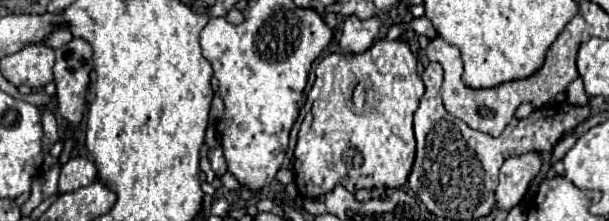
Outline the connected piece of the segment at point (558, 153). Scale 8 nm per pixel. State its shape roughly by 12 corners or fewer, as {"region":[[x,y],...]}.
{"region":[[574,134],[564,136],[554,148],[552,160],[560,160],[576,144]]}

